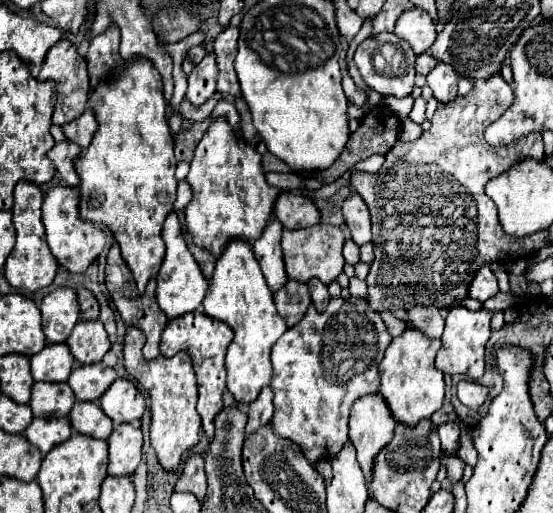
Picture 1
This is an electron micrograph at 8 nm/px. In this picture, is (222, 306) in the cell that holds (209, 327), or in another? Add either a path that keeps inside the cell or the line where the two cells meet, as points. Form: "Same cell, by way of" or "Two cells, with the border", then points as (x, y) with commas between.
Two cells, with the border (201, 308), (208, 316), (225, 322), (234, 331), (234, 339), (230, 342), (225, 357), (227, 389)

